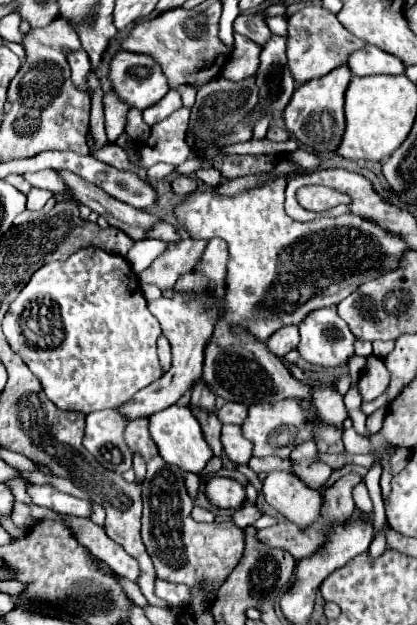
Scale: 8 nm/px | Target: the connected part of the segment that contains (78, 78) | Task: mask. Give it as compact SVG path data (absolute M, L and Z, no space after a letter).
M76 49L76 51L64 51L66 53L66 59L72 69L72 81L76 87L82 87L84 91L90 93L88 85L86 85L86 73L92 69L90 67L90 61L88 61L88 55L82 51L82 49Z

